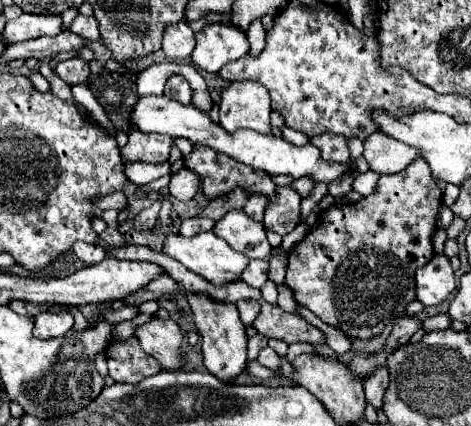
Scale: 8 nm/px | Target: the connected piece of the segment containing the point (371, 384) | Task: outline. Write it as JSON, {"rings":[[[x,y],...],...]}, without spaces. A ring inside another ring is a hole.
{"rings":[[[381,366],[381,368],[375,368],[371,374],[367,374],[367,380],[363,382],[365,386],[365,396],[367,400],[375,406],[375,408],[381,408],[381,400],[383,400],[383,394],[389,386],[389,370],[387,366]]]}

